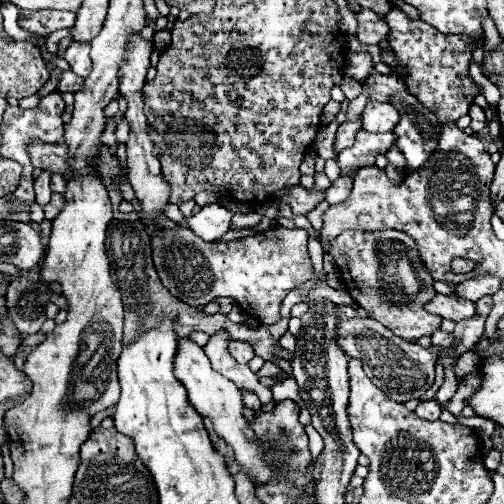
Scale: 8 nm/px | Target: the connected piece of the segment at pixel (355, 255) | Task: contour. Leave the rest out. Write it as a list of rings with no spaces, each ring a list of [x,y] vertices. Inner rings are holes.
[[[347,230],[339,234],[329,248],[329,254],[335,258],[337,272],[345,282],[347,292],[359,304],[365,312],[369,312],[369,318],[381,322],[385,328],[389,328],[395,336],[417,342],[421,336],[431,336],[435,330],[441,328],[443,318],[427,312],[423,304],[435,296],[433,288],[433,276],[423,268],[423,262],[419,260],[419,250],[415,248],[415,242],[411,236],[399,232],[399,230],[375,230],[375,232],[359,232],[359,230]],[[403,262],[409,262],[413,268],[421,290],[415,296],[409,296],[403,290],[399,266]]]

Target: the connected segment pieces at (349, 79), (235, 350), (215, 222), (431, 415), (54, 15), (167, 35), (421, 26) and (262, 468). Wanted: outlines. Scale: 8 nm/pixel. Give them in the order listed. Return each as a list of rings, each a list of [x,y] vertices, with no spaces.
[[[343,74],[343,80],[341,80],[341,90],[343,90],[343,94],[345,94],[345,98],[347,98],[347,100],[357,98],[357,96],[361,94],[361,80],[357,80],[357,78],[353,78],[353,76]]]
[[[233,340],[231,344],[229,344],[229,352],[235,356],[235,360],[237,362],[241,362],[241,364],[247,364],[253,356],[255,356],[255,350],[251,348],[251,344],[243,344],[243,342],[239,342],[239,340]]]
[[[205,204],[193,216],[177,216],[177,222],[187,224],[199,238],[213,242],[229,230],[231,216],[233,212],[221,204]]]
[[[421,400],[415,414],[423,420],[435,420],[441,414],[441,406],[439,406],[437,400]]]
[[[23,10],[23,12],[25,18],[19,18],[19,26],[43,38],[47,38],[51,32],[59,28],[71,28],[77,18],[75,12],[61,12],[61,10],[37,10],[37,12]]]
[[[166,29],[160,30],[154,35],[154,48],[164,52],[171,44],[171,32]]]
[[[393,8],[385,16],[391,32],[389,44],[399,60],[399,68],[403,70],[403,80],[407,84],[407,92],[411,92],[427,110],[439,116],[441,124],[457,122],[465,116],[473,104],[475,94],[479,94],[479,86],[469,76],[469,36],[441,34],[435,26],[423,20],[407,18],[399,8]]]
[[[179,338],[179,350],[177,350],[177,356],[175,356],[175,378],[179,378],[179,382],[185,386],[189,404],[203,418],[209,418],[213,422],[215,434],[219,438],[223,438],[225,444],[229,444],[233,448],[235,462],[241,466],[245,476],[249,476],[249,480],[255,486],[265,486],[267,482],[271,482],[275,466],[265,460],[267,450],[263,448],[263,444],[255,436],[255,430],[251,428],[249,420],[243,416],[245,404],[243,404],[243,398],[241,398],[241,392],[237,390],[237,386],[231,380],[227,380],[225,376],[217,374],[211,368],[209,358],[205,356],[203,348],[193,344],[189,338]]]

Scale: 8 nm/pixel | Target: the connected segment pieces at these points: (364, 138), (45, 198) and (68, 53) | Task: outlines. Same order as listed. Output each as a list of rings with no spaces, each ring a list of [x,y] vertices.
[[[359,130],[355,144],[351,148],[345,148],[337,154],[337,164],[341,168],[343,176],[355,176],[359,168],[375,164],[379,154],[387,154],[387,150],[395,144],[395,134],[371,134],[367,130]]]
[[[43,170],[41,174],[39,174],[39,178],[35,180],[35,196],[37,196],[37,204],[41,206],[41,208],[45,208],[47,204],[49,204],[49,200],[51,200],[51,188],[49,188],[49,180],[51,180],[51,172],[49,170]]]
[[[72,41],[64,53],[65,60],[69,63],[71,70],[79,76],[87,76],[92,69],[90,59],[91,45],[89,43],[78,43]]]

